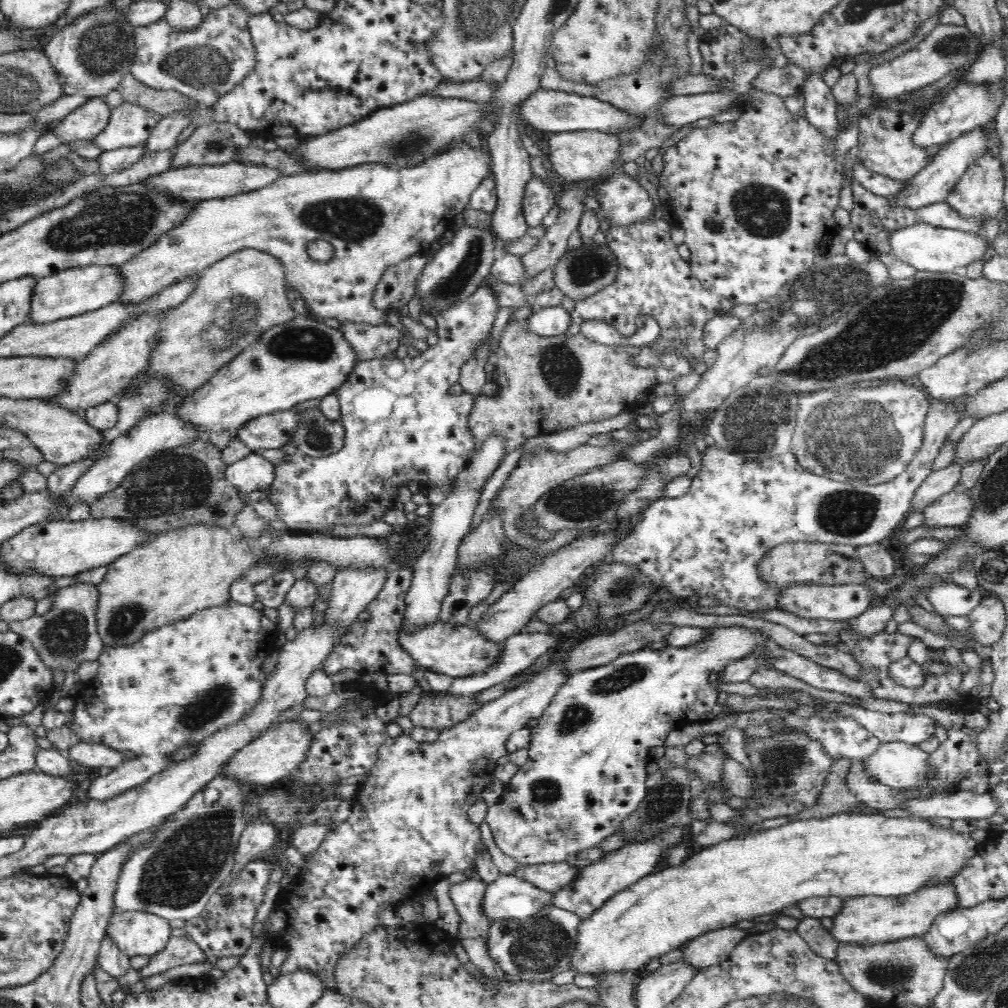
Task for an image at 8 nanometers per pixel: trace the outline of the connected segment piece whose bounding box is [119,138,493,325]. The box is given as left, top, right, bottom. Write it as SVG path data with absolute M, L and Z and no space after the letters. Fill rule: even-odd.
M484 138L480 150L461 140L412 168L364 163L337 171L324 169L283 176L267 187L236 196L199 201L199 205L192 210L192 216L188 216L182 226L168 230L151 247L120 266L125 278L125 289L119 301L140 302L176 280L201 274L225 256L237 253L240 249L252 248L280 260L284 265L284 278L288 286L302 295L312 317L388 325L388 310L376 308L373 299L382 275L408 256L422 250L429 251L436 238L452 230L455 217L466 210L472 193L484 179L492 177L491 166L492 156ZM317 240L324 240L334 247L334 256L330 260L319 262L310 256L306 248Z

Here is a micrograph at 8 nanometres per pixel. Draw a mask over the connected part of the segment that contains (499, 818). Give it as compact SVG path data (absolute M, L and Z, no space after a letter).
M718 626L715 628L703 629L705 638L688 647L666 646L661 649L638 649L637 651L623 654L612 660L608 664L587 668L576 671L564 680L560 690L553 697L552 703L546 708L544 715L541 716L540 722L531 736L531 743L528 748L528 761L522 767L518 768L514 776L508 781L504 788L504 794L500 800L487 808L485 822L494 835L496 845L508 856L514 858L517 864L548 864L567 862L569 859L576 859L583 850L598 847L599 844L614 832L618 832L621 824L626 820L644 800L646 794L646 766L654 760L651 757L650 750L655 746L663 746L664 741L671 730L688 726L694 722L706 720L706 718L721 718L730 715L738 715L741 712L736 711L726 704L718 703L718 694L714 685L710 683L710 676L715 675L717 684L726 683L723 679L723 670L734 661L740 660L745 656L756 652L757 648L770 642L770 637L758 629L746 628L742 626Z

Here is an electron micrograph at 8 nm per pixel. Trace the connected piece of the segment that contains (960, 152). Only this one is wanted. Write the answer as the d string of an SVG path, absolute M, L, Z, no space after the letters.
M978 128L974 132L960 136L956 141L948 144L926 165L914 178L911 178L896 196L886 196L890 205L898 205L901 210L920 210L923 206L942 202L952 192L960 176L966 172L967 166L976 161L982 154L989 150L988 140L984 136L984 129Z

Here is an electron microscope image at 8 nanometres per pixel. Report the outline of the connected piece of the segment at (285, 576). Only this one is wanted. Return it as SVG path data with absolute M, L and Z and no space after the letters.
M281 570L270 574L266 580L261 580L253 586L256 601L266 608L278 609L285 600L288 590L295 584L294 574L288 570Z

